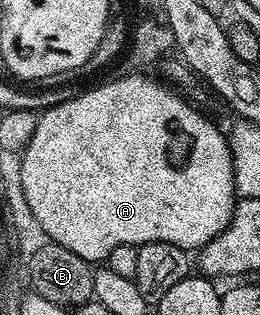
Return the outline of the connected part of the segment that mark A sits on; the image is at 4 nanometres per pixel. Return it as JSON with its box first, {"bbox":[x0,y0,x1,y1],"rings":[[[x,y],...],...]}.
{"bbox":[20,74,236,262],"rings":[[[146,74],[111,79],[107,84],[98,84],[87,92],[79,91],[70,101],[47,108],[38,116],[35,133],[32,134],[26,148],[21,151],[20,175],[23,178],[24,198],[27,199],[28,209],[32,210],[32,214],[53,243],[64,246],[72,250],[72,254],[80,254],[80,258],[91,262],[105,261],[106,256],[112,254],[112,250],[116,250],[116,246],[121,244],[137,246],[148,242],[168,242],[172,246],[180,246],[187,250],[202,249],[228,227],[236,203],[233,158],[230,156],[227,137],[222,137],[221,130],[204,113],[197,112],[186,101],[189,99],[185,95],[171,90],[165,83],[157,84],[156,81],[149,80]]]}

